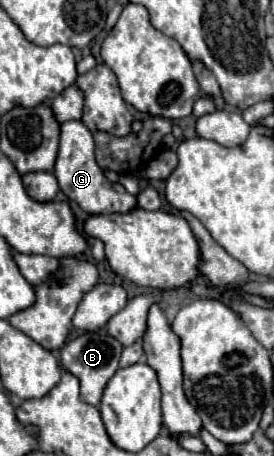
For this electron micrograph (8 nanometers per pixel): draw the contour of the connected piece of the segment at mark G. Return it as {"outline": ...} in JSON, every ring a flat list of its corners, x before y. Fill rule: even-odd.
{"outline":[[72,120,60,126,60,146,58,146,58,158,54,166,54,176,60,184,60,190,88,214,128,212,136,208,136,198,128,194,120,182,112,184,102,178,102,168,94,160,92,132,82,122]]}

